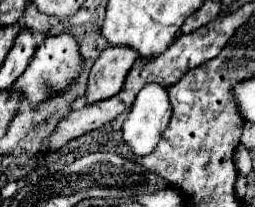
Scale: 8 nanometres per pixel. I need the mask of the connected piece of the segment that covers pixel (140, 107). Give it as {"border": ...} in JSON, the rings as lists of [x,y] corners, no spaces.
{"border":[[[147,84],[135,98],[127,120],[123,122],[123,140],[135,154],[153,152],[171,118],[171,102],[167,86]]]}

